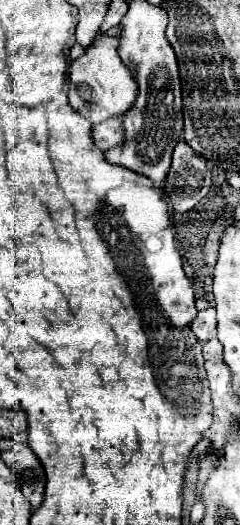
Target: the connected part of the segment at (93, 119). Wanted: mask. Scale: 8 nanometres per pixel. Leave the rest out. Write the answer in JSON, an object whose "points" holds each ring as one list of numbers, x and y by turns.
{"points":[[99,34,83,56,69,66,69,104,91,124,99,124,113,116,123,116,137,98,137,84,133,72,123,64,117,52,119,40,115,36]]}

